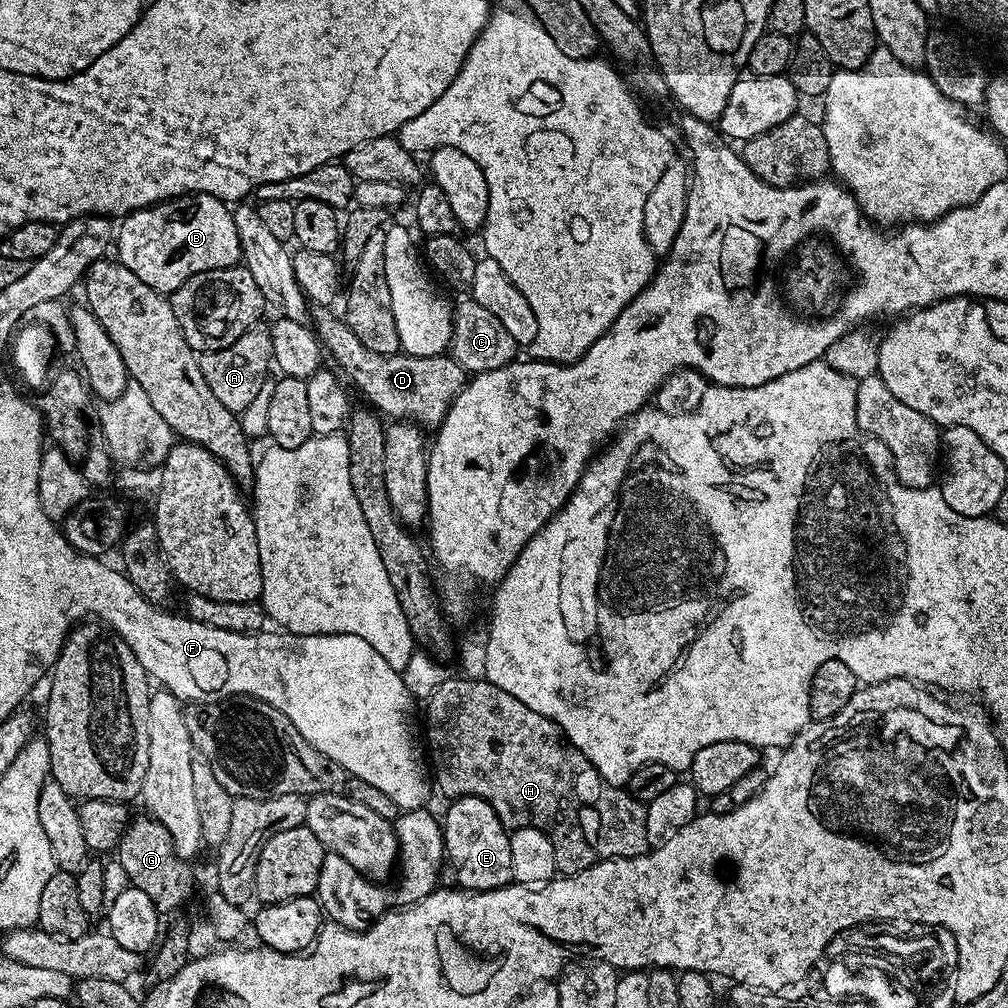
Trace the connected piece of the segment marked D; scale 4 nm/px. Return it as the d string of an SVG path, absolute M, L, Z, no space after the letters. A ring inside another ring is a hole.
M328 306L313 307L310 312L311 323L327 355L329 352L344 370L343 375L357 384L359 390L369 400L365 401L385 417L392 416L388 418L393 421L415 422L424 430L439 428L448 412L448 405L464 389L466 369L451 354L442 356L374 354L374 350L366 350L366 346L358 342L358 334L350 330L347 319L340 317L339 320L332 311L333 309Z

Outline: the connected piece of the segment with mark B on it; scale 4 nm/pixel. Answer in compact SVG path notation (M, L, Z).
M205 192L177 196L150 208L129 212L119 221L114 236L115 255L119 263L142 278L146 286L161 294L171 294L194 278L194 274L234 268L241 263L238 226L234 226L232 214L233 209L225 201Z

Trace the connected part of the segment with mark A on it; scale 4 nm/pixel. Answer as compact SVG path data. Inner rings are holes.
M260 326L250 329L246 334L242 334L242 338L238 338L222 350L199 353L202 378L206 378L206 386L210 386L214 398L218 398L218 402L222 402L226 410L244 414L244 411L259 398L260 391L262 396L269 383L268 367L271 369L274 364L272 333L265 329L263 332L262 329ZM264 383L266 383L265 388Z

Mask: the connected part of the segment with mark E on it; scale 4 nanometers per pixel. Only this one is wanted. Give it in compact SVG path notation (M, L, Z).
M458 796L442 816L444 850L449 865L456 867L455 883L470 892L489 892L513 883L510 832L494 814L494 806L477 796Z

